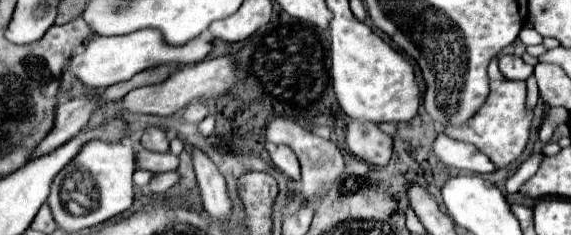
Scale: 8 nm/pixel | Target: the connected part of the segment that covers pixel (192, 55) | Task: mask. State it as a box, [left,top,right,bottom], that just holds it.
[71,29,211,89]

